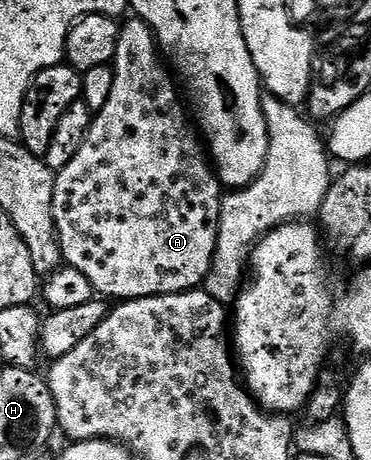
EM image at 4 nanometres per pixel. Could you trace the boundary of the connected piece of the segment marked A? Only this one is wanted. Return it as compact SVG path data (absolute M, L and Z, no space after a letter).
M130 18L127 24L121 25L112 67L114 81L108 102L104 102L100 111L94 113L94 121L84 138L84 146L80 146L80 150L76 150L76 158L72 158L72 162L68 162L68 166L64 166L64 170L57 172L54 177L54 217L56 218L56 230L58 231L63 261L69 267L80 270L80 274L84 274L84 278L88 278L88 282L92 282L94 291L99 297L109 298L114 302L139 300L149 296L171 296L177 292L197 289L199 286L205 285L206 276L210 273L212 266L218 227L220 226L224 185L218 179L218 174L214 171L207 149L188 115L187 105L184 100L184 105L182 105L182 100L178 97L179 85L176 83L171 69L167 67L160 55L158 42L154 39L154 32L145 22L137 18Z

